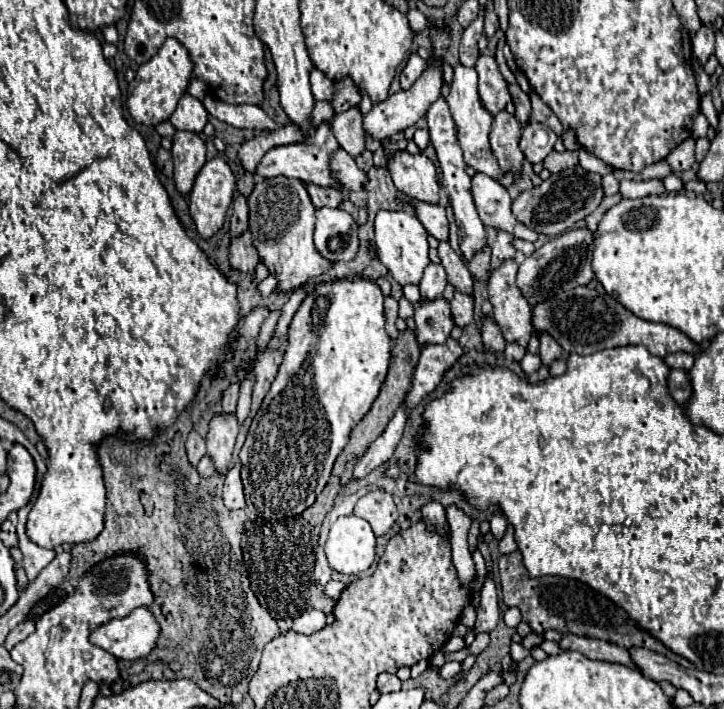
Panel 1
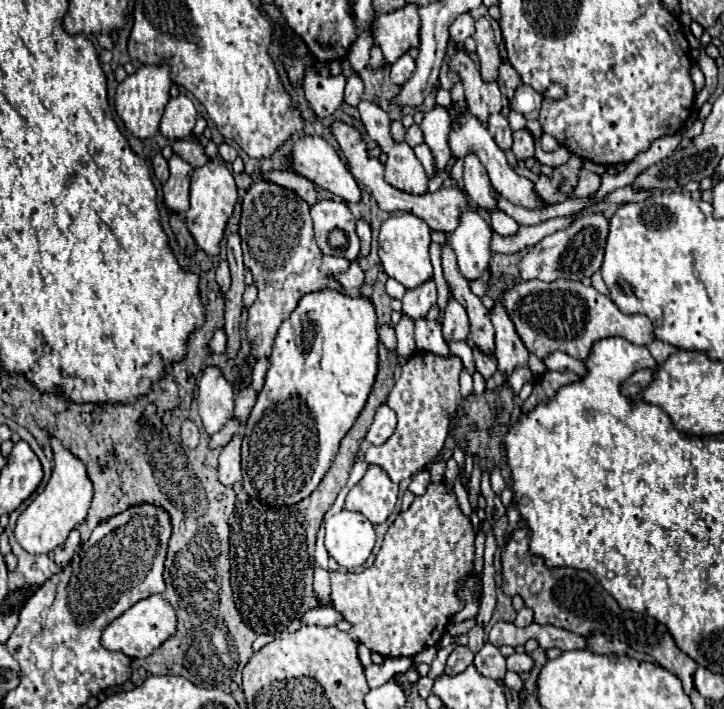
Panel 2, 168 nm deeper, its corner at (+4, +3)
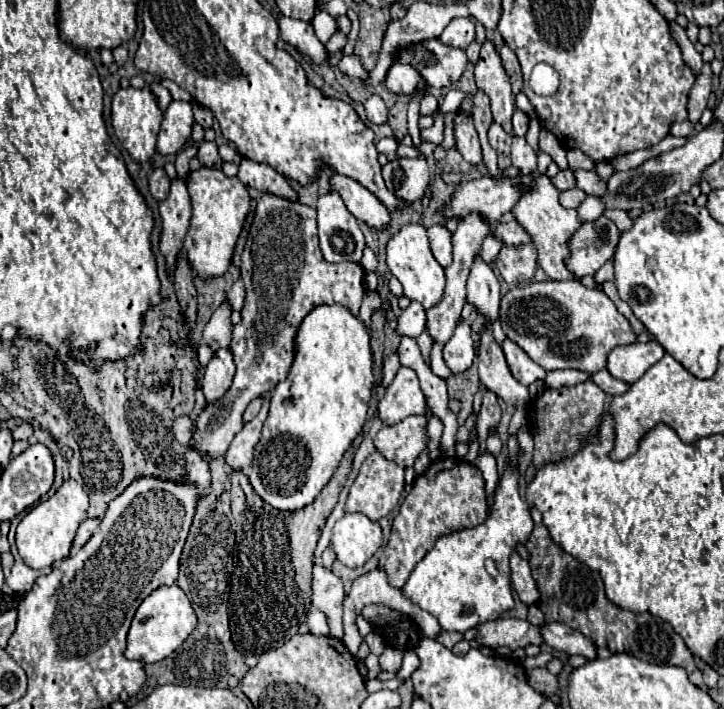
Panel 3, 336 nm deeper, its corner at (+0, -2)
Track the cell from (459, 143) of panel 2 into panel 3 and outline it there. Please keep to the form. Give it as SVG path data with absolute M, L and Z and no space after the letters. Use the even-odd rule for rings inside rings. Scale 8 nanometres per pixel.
M541 175L535 181L535 185L527 193L521 195L521 199L517 201L517 205L513 209L513 215L527 229L527 233L533 237L533 241L535 241L535 245L539 249L539 267L547 273L547 277L553 279L553 281L577 279L565 265L567 253L571 253L567 249L567 241L579 229L579 225L583 225L583 223L581 223L575 209L565 209L559 203L559 191L555 189L551 177Z

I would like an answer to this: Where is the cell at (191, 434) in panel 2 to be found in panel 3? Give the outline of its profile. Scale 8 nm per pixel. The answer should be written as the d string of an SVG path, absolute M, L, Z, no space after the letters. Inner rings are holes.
M183 415L183 417L177 417L173 421L173 427L171 427L171 433L175 435L175 441L179 441L181 445L187 445L191 441L191 435L193 435L193 421Z

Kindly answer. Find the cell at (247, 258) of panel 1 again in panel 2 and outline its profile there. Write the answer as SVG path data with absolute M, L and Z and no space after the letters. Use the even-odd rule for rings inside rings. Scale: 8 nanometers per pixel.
M221 260L219 268L217 268L217 282L221 286L221 292L225 294L229 290L229 284L231 284L231 272L229 272L229 264L227 260Z

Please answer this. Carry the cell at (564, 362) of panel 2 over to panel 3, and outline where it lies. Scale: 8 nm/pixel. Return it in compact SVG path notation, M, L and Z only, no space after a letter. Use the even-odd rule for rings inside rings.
M601 369L601 371L593 373L593 375L591 375L591 381L597 383L597 385L599 385L607 395L611 395L611 397L613 397L613 395L621 395L621 393L625 393L625 391L629 389L627 383L623 383L623 381L619 381L619 379L613 379L607 369Z

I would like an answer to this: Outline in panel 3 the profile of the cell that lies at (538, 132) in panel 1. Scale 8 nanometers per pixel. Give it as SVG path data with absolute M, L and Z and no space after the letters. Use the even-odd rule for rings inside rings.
M513 137L511 145L511 163L521 173L533 173L537 169L535 149L525 141L525 137Z

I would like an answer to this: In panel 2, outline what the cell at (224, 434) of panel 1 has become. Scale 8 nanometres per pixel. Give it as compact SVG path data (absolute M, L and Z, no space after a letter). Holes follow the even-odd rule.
M205 368L199 380L199 416L209 436L217 434L233 418L233 386L221 376L217 368Z

